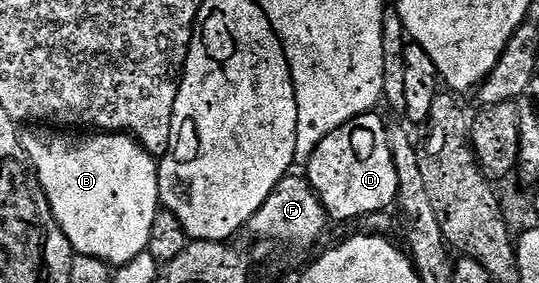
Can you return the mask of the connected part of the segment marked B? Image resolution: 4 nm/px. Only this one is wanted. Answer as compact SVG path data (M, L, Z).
M68 133L56 134L60 135L23 136L22 146L27 162L30 164L35 178L38 180L39 190L42 192L43 198L52 212L52 216L56 218L56 224L63 229L64 236L70 241L73 252L101 259L102 262L109 265L123 265L134 261L139 255L145 254L148 250L148 242L150 241L150 229L154 229L154 217L156 216L156 212L161 210L162 207L160 201L160 173L157 160L149 155L135 139L119 133L92 133L89 134L92 135L89 139L71 139L68 136L71 134Z

